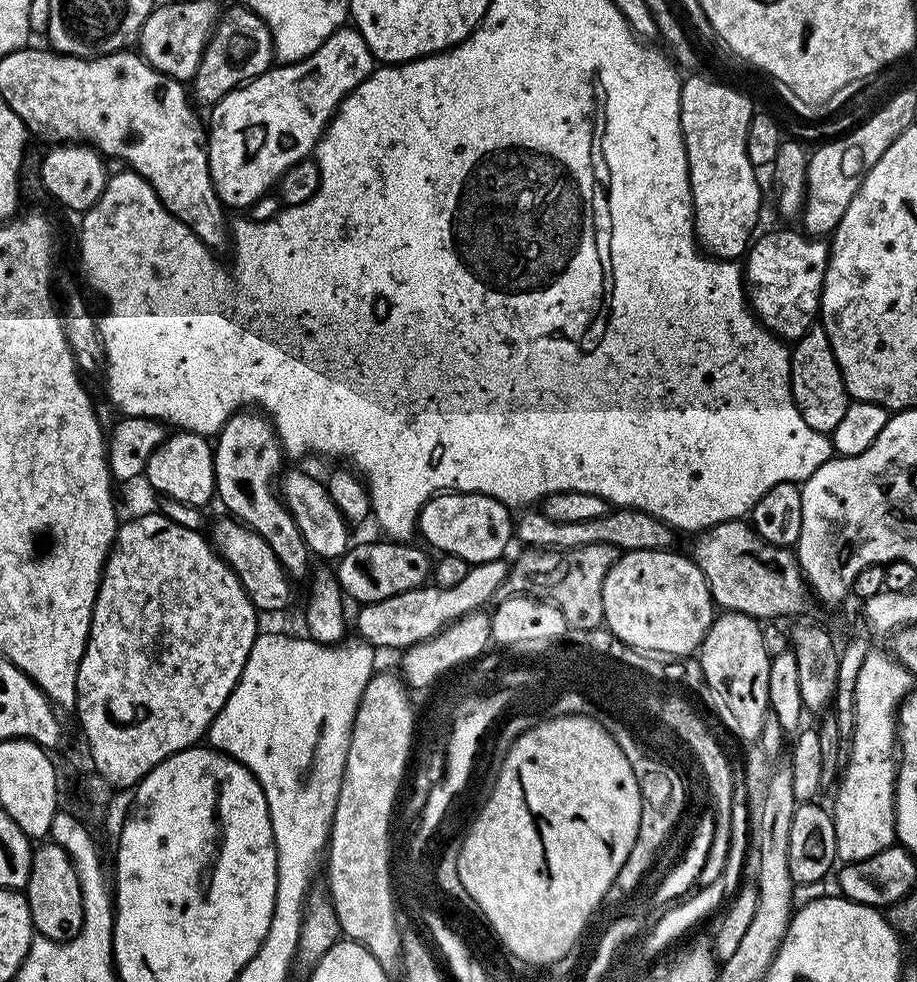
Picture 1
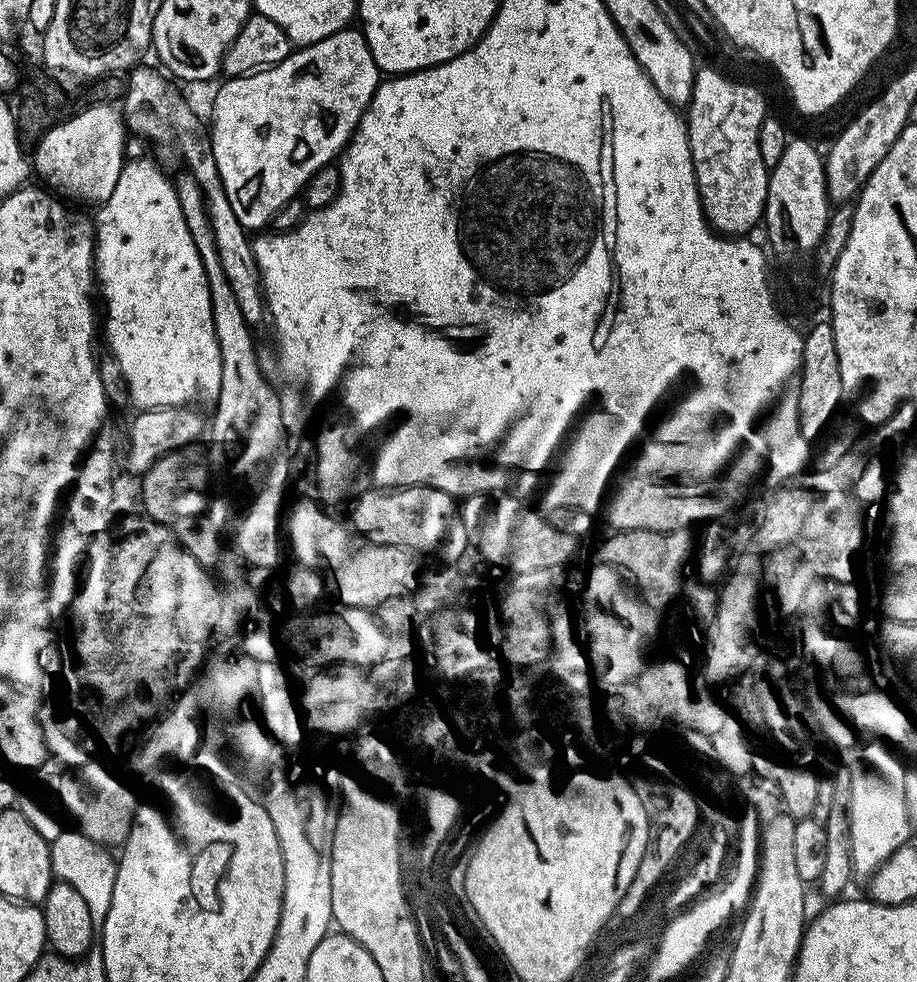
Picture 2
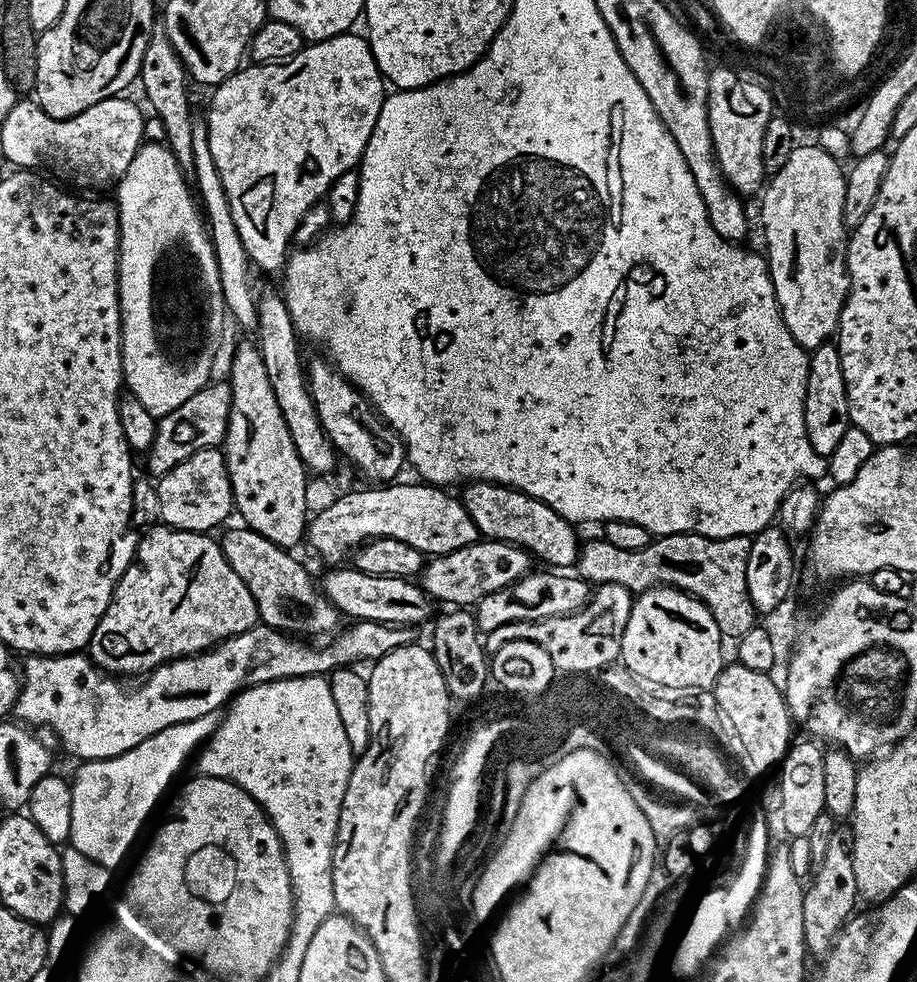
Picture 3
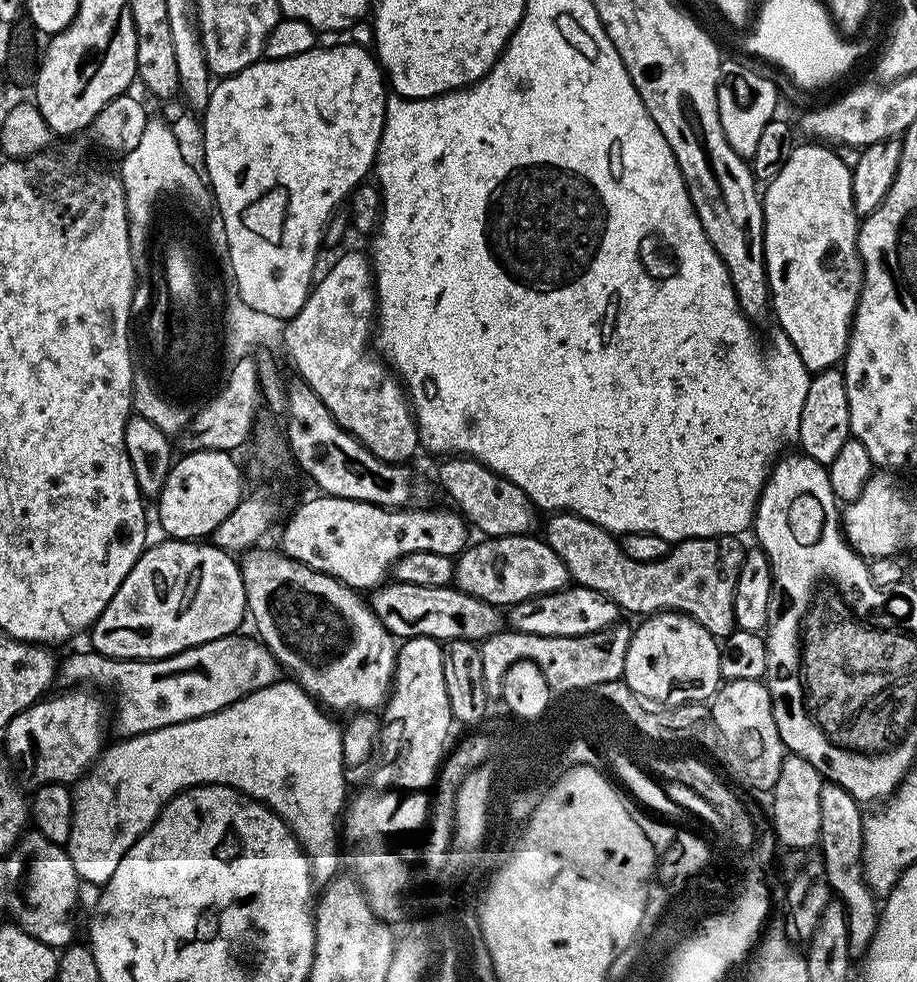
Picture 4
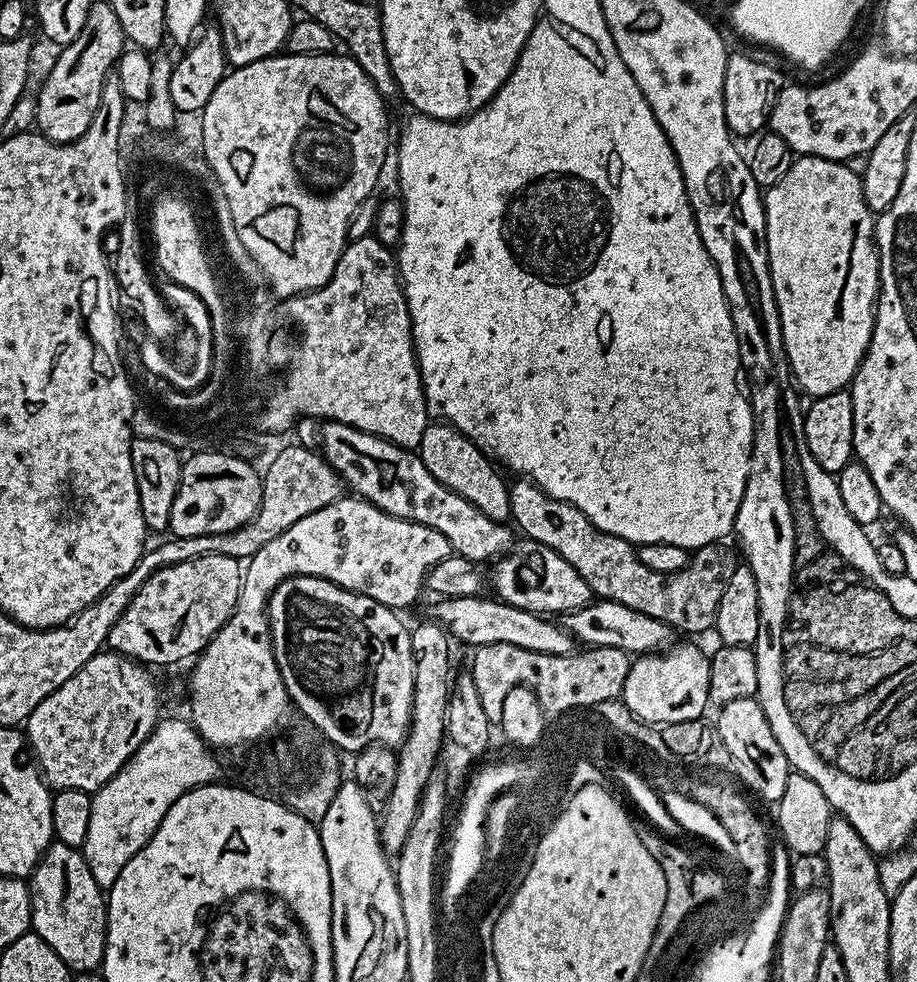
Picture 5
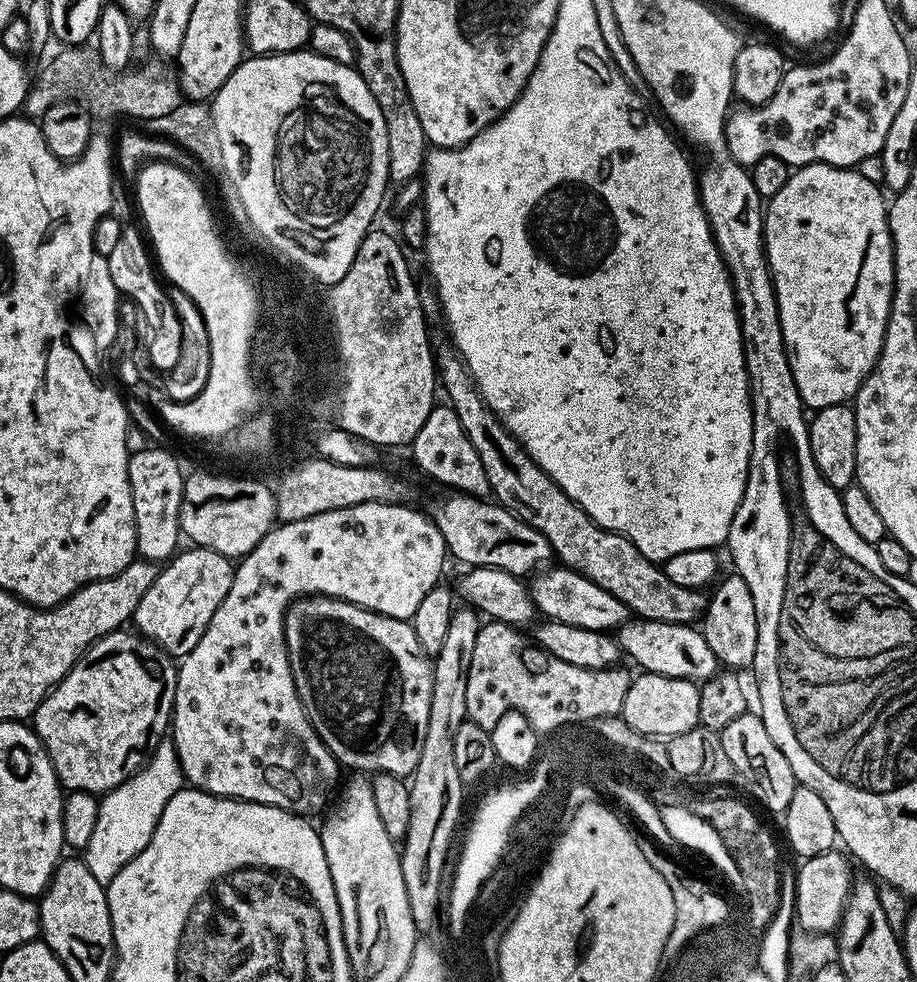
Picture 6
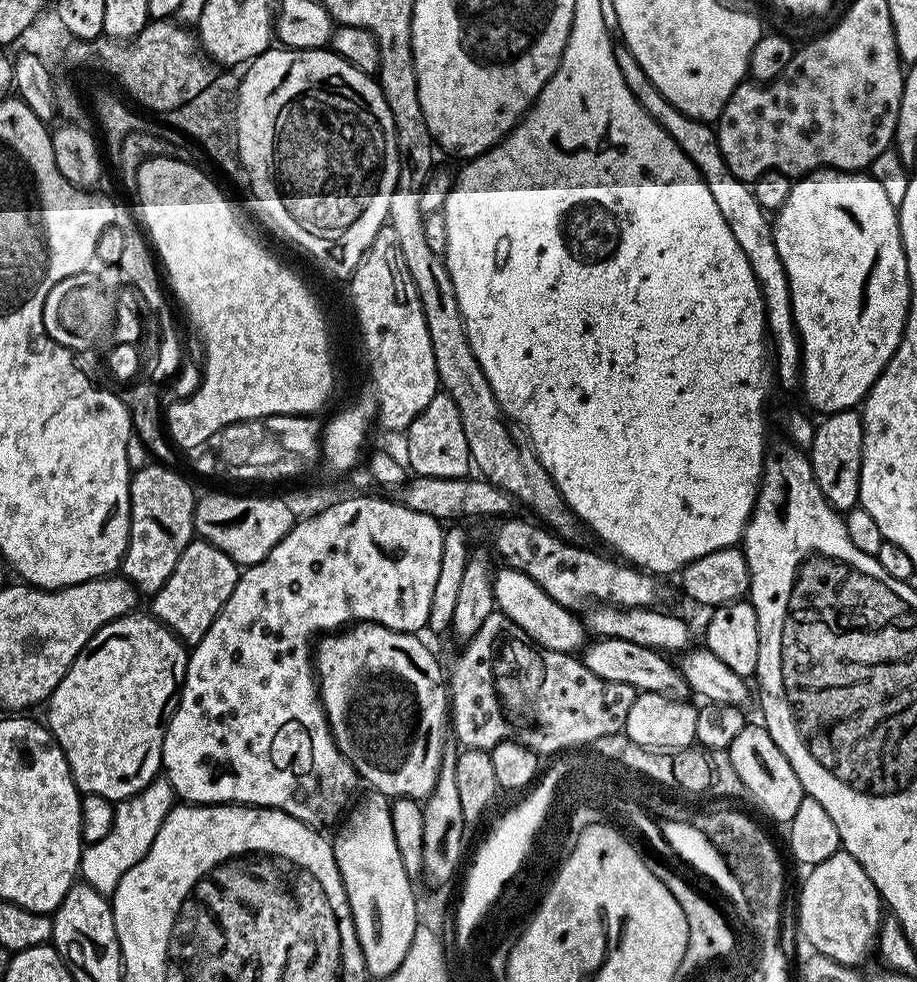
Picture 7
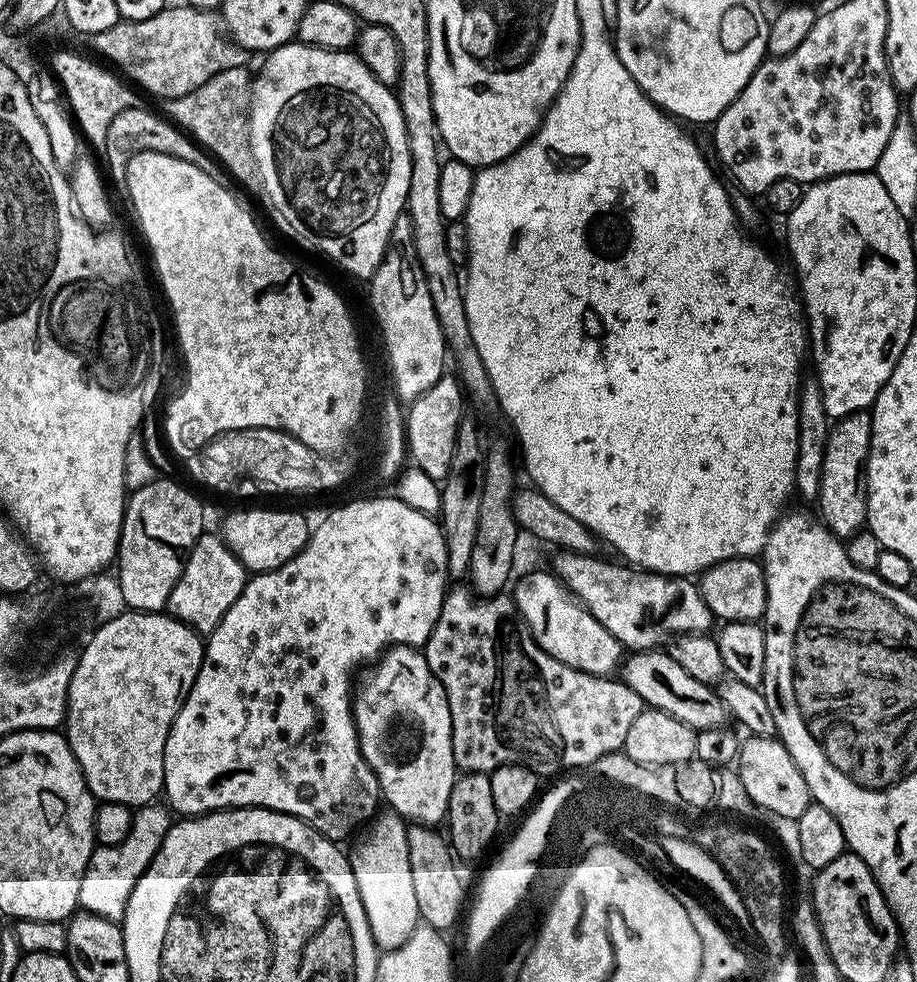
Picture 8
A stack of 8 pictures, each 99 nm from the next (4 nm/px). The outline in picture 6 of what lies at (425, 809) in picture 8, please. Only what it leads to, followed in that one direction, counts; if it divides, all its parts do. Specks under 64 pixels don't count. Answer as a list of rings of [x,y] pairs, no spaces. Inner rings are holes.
[[[324,596],[301,597],[289,604],[287,614],[284,616],[284,637],[291,674],[300,701],[303,702],[307,711],[308,720],[322,738],[325,746],[330,749],[337,763],[343,767],[346,765],[352,768],[350,770],[366,774],[384,773],[403,778],[413,774],[421,758],[422,745],[424,745],[426,729],[429,726],[430,700],[433,698],[433,666],[431,657],[422,650],[411,623],[402,619],[394,619],[393,616],[382,615],[377,609],[370,610],[368,606],[348,603],[345,600]]]

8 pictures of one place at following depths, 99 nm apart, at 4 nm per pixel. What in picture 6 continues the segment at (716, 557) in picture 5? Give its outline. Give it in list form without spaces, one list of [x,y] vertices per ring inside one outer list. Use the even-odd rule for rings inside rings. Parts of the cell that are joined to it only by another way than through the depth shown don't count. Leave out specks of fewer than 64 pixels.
[[[445,346],[445,348],[437,347],[434,355],[443,395],[444,392],[448,395],[447,403],[454,410],[454,414],[458,414],[458,422],[462,422],[462,430],[466,430],[466,434],[470,438],[470,446],[474,446],[478,458],[482,461],[482,470],[486,470],[486,482],[490,482],[490,493],[494,497],[495,503],[513,512],[522,522],[534,526],[534,530],[538,530],[538,534],[542,534],[542,538],[546,538],[546,542],[550,542],[553,557],[563,567],[573,568],[578,574],[590,578],[590,582],[602,586],[602,590],[610,590],[610,594],[614,594],[614,598],[618,598],[625,604],[629,613],[635,614],[641,620],[661,620],[666,623],[695,625],[703,617],[705,608],[708,607],[709,597],[699,588],[678,586],[653,561],[642,555],[638,546],[634,546],[634,542],[630,542],[622,534],[606,530],[592,521],[529,458],[523,446],[508,433],[506,426],[493,414],[490,406],[482,398],[482,394],[476,389],[476,383],[472,380],[470,370],[459,352],[451,346]]]

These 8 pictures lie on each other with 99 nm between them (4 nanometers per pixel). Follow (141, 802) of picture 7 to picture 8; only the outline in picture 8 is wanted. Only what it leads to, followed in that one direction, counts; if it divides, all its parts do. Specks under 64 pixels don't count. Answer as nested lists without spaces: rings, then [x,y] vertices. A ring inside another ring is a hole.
[[[145,806],[135,809],[130,834],[117,848],[95,847],[92,857],[86,866],[86,874],[82,878],[79,907],[85,913],[98,916],[102,920],[123,921],[126,906],[138,878],[150,866],[154,854],[158,854],[158,846],[162,846],[162,838],[166,838],[170,827],[169,813],[157,806]]]

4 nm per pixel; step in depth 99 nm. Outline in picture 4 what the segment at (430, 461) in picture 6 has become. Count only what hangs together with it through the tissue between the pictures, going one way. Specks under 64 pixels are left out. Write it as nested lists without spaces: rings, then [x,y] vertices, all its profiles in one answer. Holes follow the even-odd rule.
[[[459,454],[453,455],[440,468],[440,484],[444,492],[457,504],[459,515],[473,529],[476,528],[485,537],[522,536],[532,524],[534,505],[528,496],[514,482],[505,476],[498,476],[480,461]],[[460,507],[460,508],[459,508]],[[476,527],[476,528],[475,528]]]

